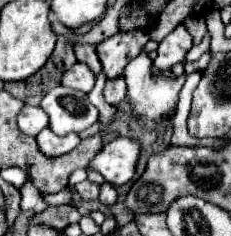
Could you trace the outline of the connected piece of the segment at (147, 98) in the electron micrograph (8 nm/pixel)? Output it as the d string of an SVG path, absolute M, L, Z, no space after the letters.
M142 51L124 69L124 81L128 85L128 97L132 101L132 109L138 113L138 117L142 121L142 127L146 127L146 129L154 129L156 127L156 121L170 117L170 111L178 103L178 93L180 93L180 89L184 85L184 75L182 77L166 79L164 75L156 75L152 71L152 65L153 61L150 60L148 53Z

